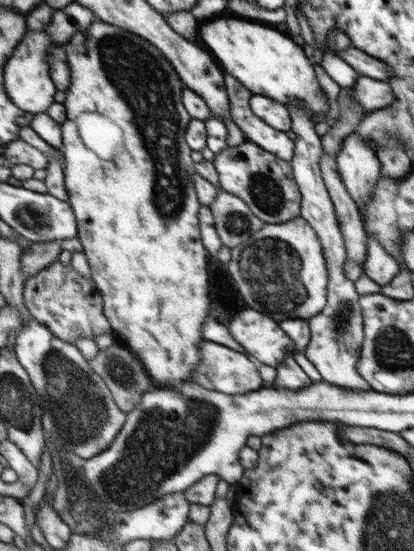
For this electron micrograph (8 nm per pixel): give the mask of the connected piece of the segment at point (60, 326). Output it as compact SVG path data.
M58 259L25 281L23 302L38 323L45 324L58 339L66 343L76 343L81 337L95 340L103 333L113 333L109 319L104 314L104 296L92 279L82 277L71 265L63 265Z

